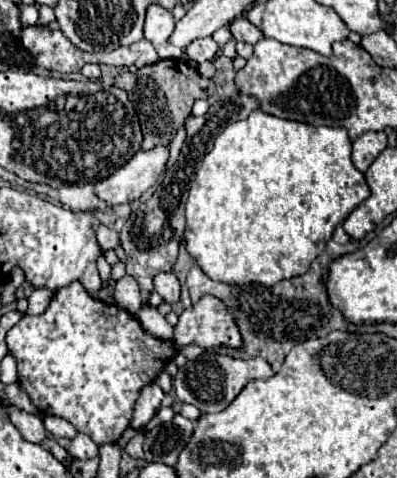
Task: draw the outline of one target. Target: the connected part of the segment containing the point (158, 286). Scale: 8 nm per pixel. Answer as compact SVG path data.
M159 273L155 279L155 291L167 301L167 303L177 303L181 295L181 285L173 273Z

